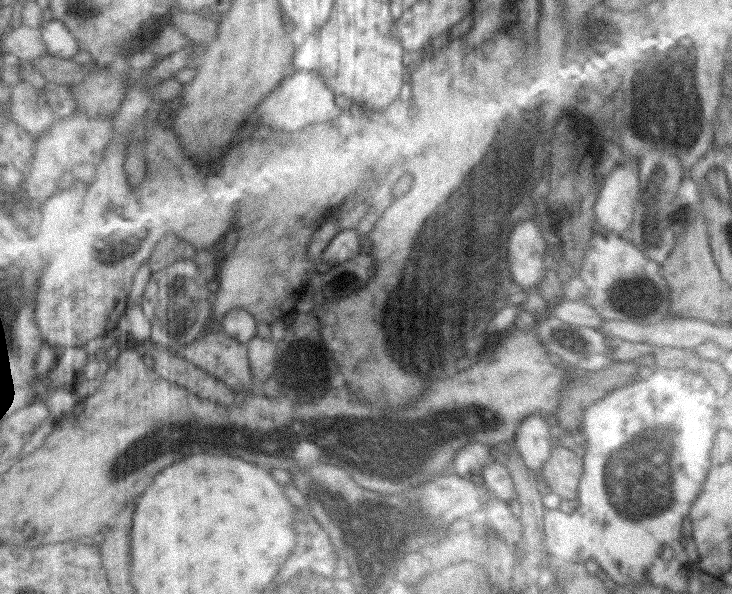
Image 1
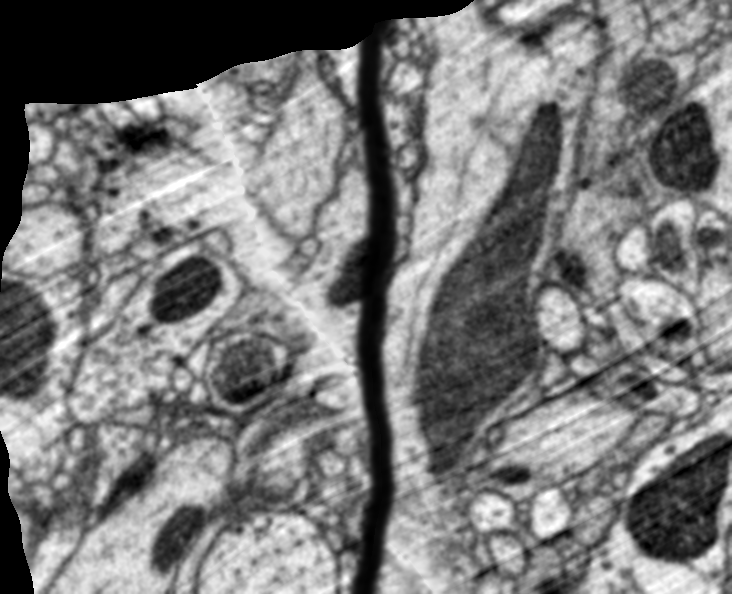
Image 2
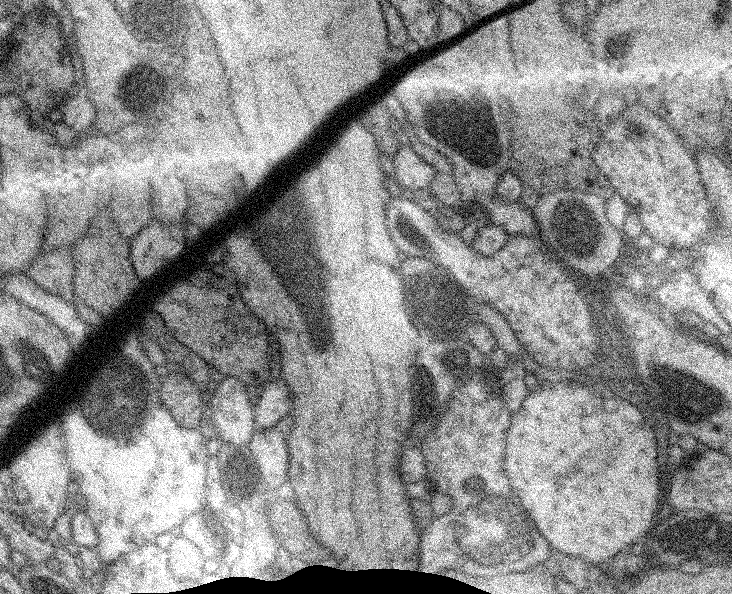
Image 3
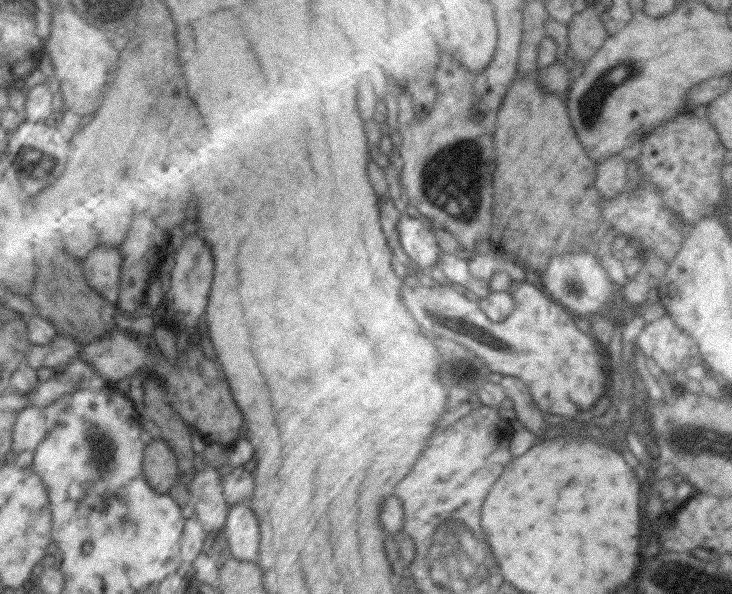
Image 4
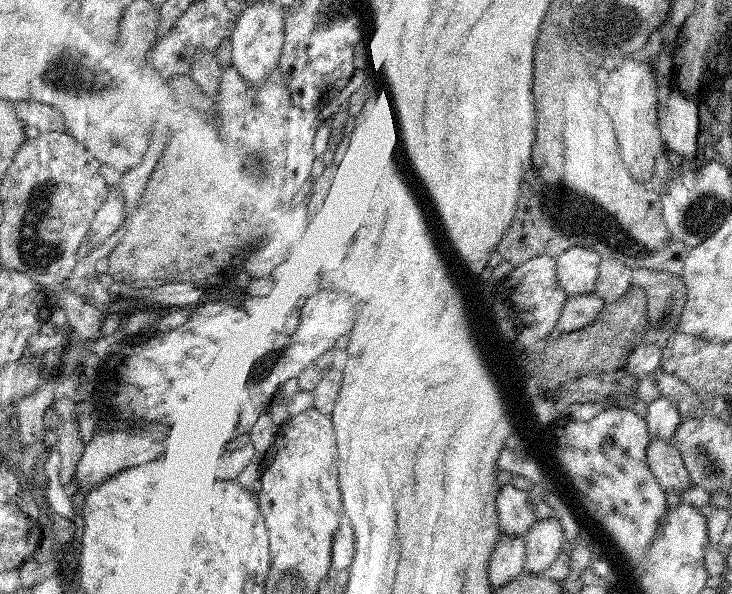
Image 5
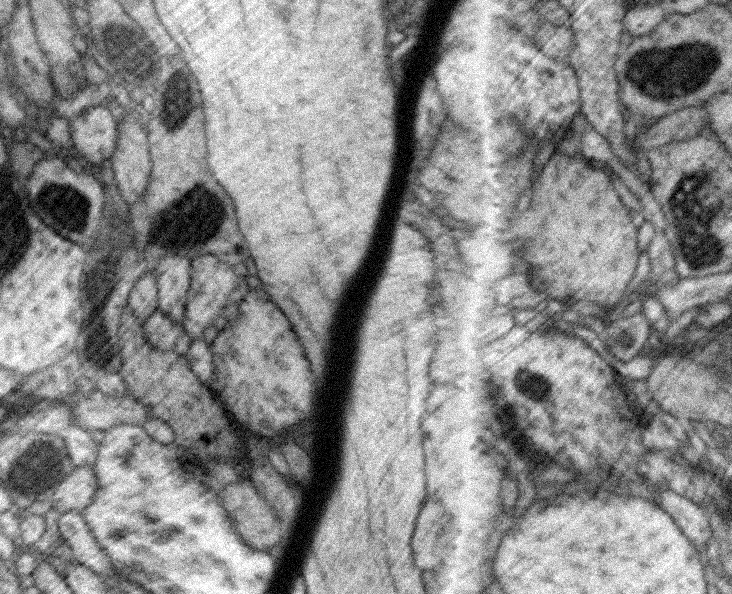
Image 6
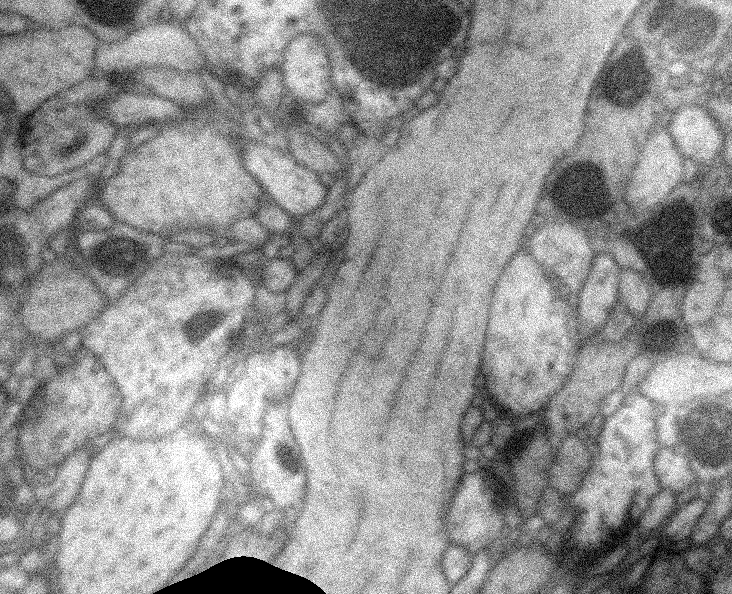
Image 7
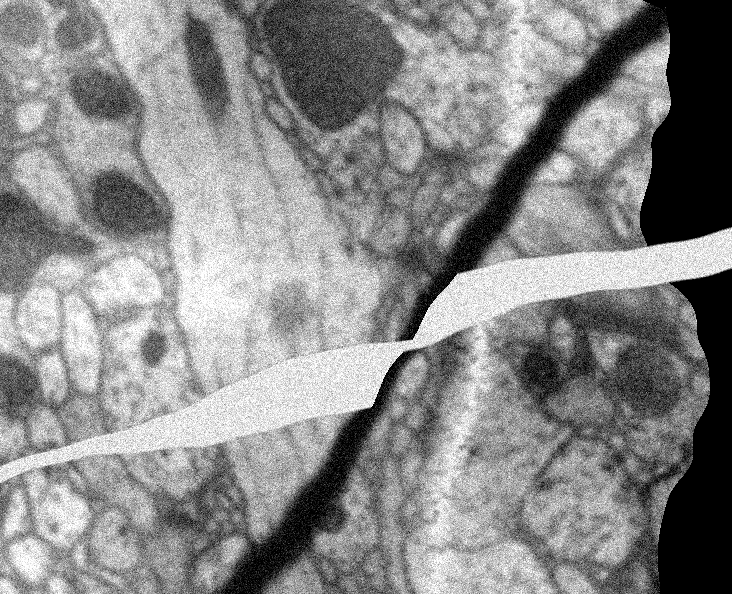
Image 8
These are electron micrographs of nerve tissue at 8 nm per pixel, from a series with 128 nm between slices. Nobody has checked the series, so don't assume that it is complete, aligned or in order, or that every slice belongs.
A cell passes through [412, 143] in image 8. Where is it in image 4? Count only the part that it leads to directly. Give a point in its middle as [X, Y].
[470, 23]

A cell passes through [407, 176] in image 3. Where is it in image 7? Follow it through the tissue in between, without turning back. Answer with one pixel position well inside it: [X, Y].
[294, 187]

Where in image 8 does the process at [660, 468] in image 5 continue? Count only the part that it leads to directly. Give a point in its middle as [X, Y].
[31, 559]

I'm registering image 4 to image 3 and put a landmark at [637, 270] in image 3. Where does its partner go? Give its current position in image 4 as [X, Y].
[632, 312]

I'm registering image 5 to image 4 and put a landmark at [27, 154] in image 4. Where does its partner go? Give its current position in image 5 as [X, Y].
[700, 208]

